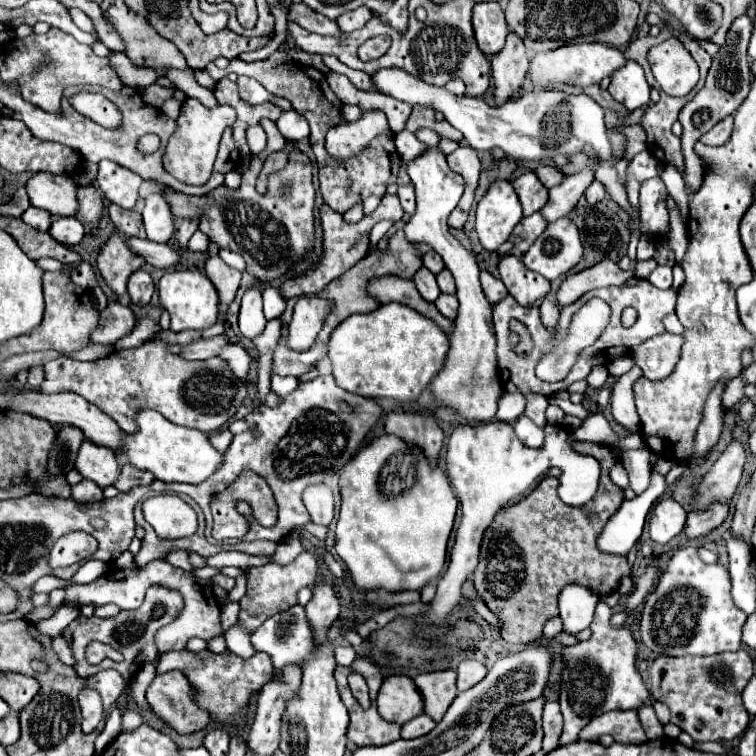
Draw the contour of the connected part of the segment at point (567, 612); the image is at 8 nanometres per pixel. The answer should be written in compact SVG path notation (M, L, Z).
M570 584L560 592L558 598L558 606L560 606L560 618L564 624L566 634L576 636L580 630L588 628L594 616L594 608L598 602L598 596L592 594L592 590L584 588L584 586L576 586Z

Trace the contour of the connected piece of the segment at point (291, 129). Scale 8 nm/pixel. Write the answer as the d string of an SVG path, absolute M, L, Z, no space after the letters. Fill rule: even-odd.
M292 110L290 112L284 112L276 124L278 124L280 134L286 140L290 140L290 142L298 142L298 140L302 140L302 138L306 138L310 134L308 120L302 114L292 112Z

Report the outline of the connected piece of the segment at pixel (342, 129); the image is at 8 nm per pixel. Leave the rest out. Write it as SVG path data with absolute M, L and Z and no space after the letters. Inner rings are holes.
M364 110L360 120L328 130L328 154L334 160L350 160L382 134L390 134L386 114L382 110Z

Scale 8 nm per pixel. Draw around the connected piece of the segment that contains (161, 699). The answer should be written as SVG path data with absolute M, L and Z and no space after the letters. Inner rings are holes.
M178 670L156 674L146 690L154 714L170 724L180 734L200 732L210 724L208 712L200 710L192 700L192 688L184 674Z

